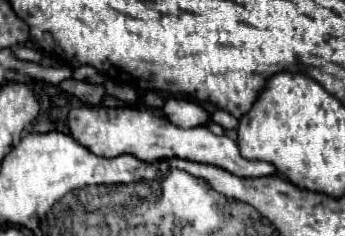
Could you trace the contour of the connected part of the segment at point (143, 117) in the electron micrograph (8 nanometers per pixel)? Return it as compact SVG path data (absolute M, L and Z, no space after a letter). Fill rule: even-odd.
M77 107L69 111L67 127L71 137L101 157L119 157L119 155L133 155L145 163L155 163L161 159L189 159L199 163L211 163L217 165L233 175L239 177L265 177L273 175L275 167L265 161L247 161L239 155L237 143L229 139L227 135L213 135L207 127L191 127L183 129L173 125L169 119L153 115L147 109L133 109L133 107Z

